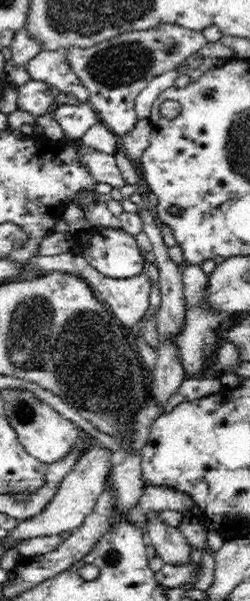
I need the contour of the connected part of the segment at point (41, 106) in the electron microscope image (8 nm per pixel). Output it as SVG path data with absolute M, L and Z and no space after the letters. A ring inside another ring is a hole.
M32 79L28 84L18 87L17 94L17 109L38 118L47 114L50 105L55 102L60 92L57 86Z

